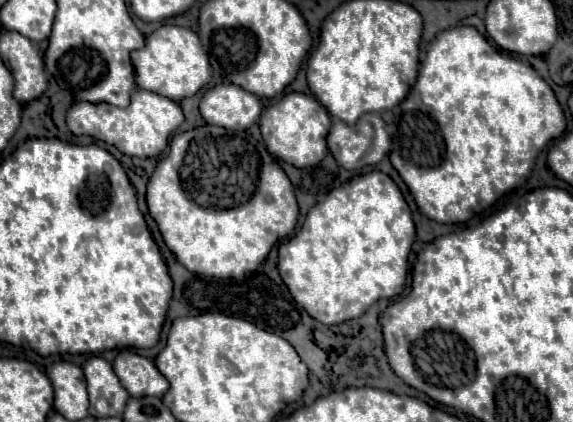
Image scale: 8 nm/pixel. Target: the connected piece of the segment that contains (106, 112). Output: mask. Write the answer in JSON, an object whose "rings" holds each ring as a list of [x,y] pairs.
{"rings":[[[136,90],[132,94],[132,102],[128,108],[116,108],[112,104],[88,104],[76,102],[68,114],[66,124],[76,136],[92,136],[106,144],[116,146],[126,156],[138,158],[154,158],[158,156],[166,144],[168,136],[184,122],[184,114],[178,102],[172,102],[160,94],[148,90]]]}

